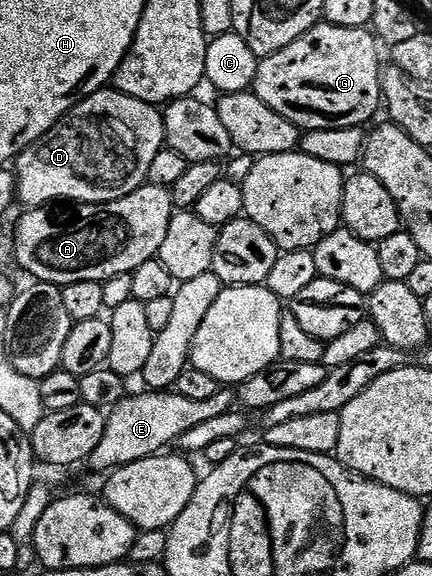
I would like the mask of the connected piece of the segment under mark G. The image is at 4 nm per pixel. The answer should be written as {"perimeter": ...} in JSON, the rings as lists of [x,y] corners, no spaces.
{"perimeter":[[[318,23],[303,34],[295,43],[283,47],[275,55],[264,58],[258,64],[257,77],[253,80],[252,92],[267,107],[271,107],[283,119],[295,123],[298,129],[356,129],[368,126],[368,121],[382,108],[381,79],[383,64],[379,41],[368,28],[348,29],[328,23]]]}

